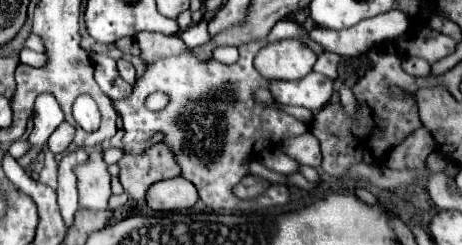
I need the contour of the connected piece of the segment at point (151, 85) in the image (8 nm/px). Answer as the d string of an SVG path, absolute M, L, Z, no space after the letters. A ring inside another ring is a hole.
M279 20L271 34L267 36L267 40L259 40L259 42L249 42L249 44L243 44L239 46L239 60L231 66L225 66L221 62L215 62L215 60L207 60L207 62L199 62L195 56L191 54L181 54L181 56L175 56L175 58L163 58L159 62L153 62L151 66L147 66L143 78L135 84L133 92L123 98L123 100L115 100L115 110L121 114L123 118L123 128L125 128L125 136L123 136L123 144L125 144L125 150L129 154L139 154L147 148L145 140L153 134L153 132L165 132L165 142L175 150L175 158L181 166L181 176L187 178L189 182L195 184L197 192L199 192L199 198L205 202L205 206L209 206L211 210L231 210L231 212L247 212L247 210L257 210L257 208L267 208L267 206L279 206L279 204L287 204L289 202L289 189L285 185L271 184L265 191L264 196L259 196L257 200L251 200L251 202L245 202L245 200L239 200L231 194L231 188L243 178L249 174L247 170L247 162L249 158L253 158L255 154L259 154L261 150L265 150L269 144L277 144L281 142L283 138L291 138L291 136L299 136L303 132L307 132L307 126L303 122L299 122L297 118L281 112L281 110L275 110L271 106L263 106L259 102L255 102L255 96L253 92L259 88L259 86L269 86L269 82L257 74L257 70L253 68L253 56L259 52L261 46L265 46L267 42L275 42L275 40L283 40L283 38L295 38L299 42L303 42L305 46L309 46L315 54L321 54L323 48L313 42L309 38L309 32L297 24L297 22L291 22L291 20ZM153 92L165 92L169 94L169 106L161 112L151 112L145 108L145 98Z

